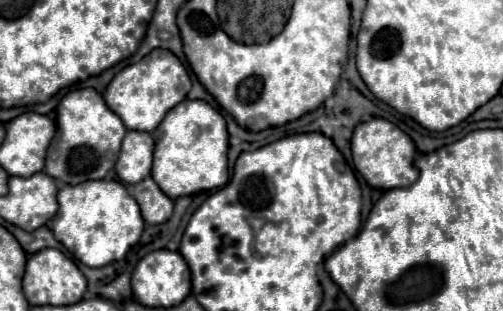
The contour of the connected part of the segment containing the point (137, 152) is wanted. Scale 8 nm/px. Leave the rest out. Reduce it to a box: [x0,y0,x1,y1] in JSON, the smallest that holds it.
[115,130,153,184]

